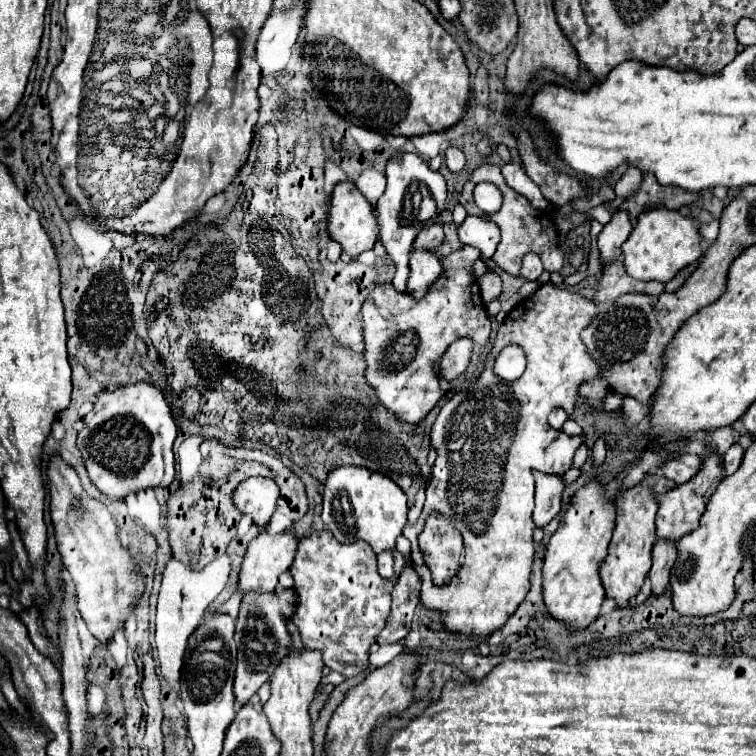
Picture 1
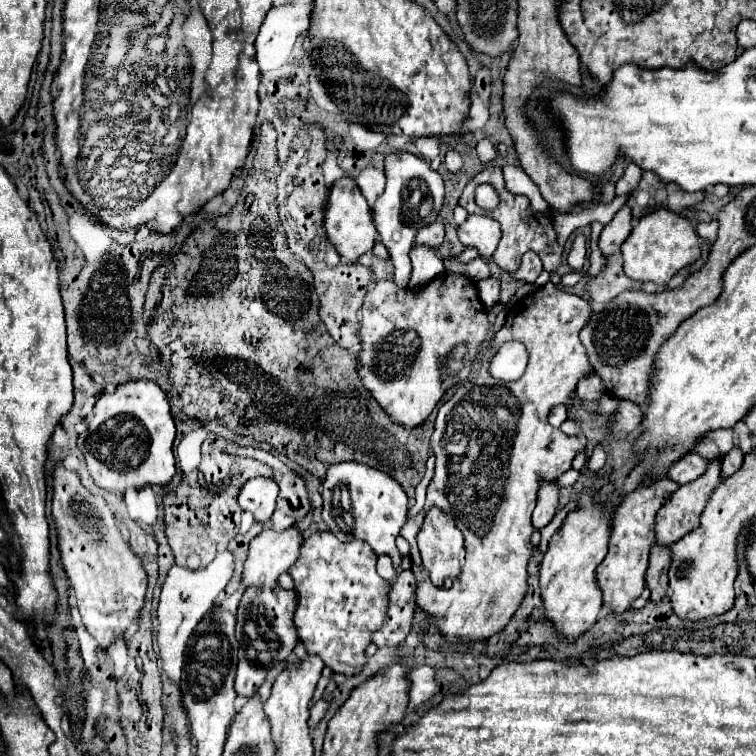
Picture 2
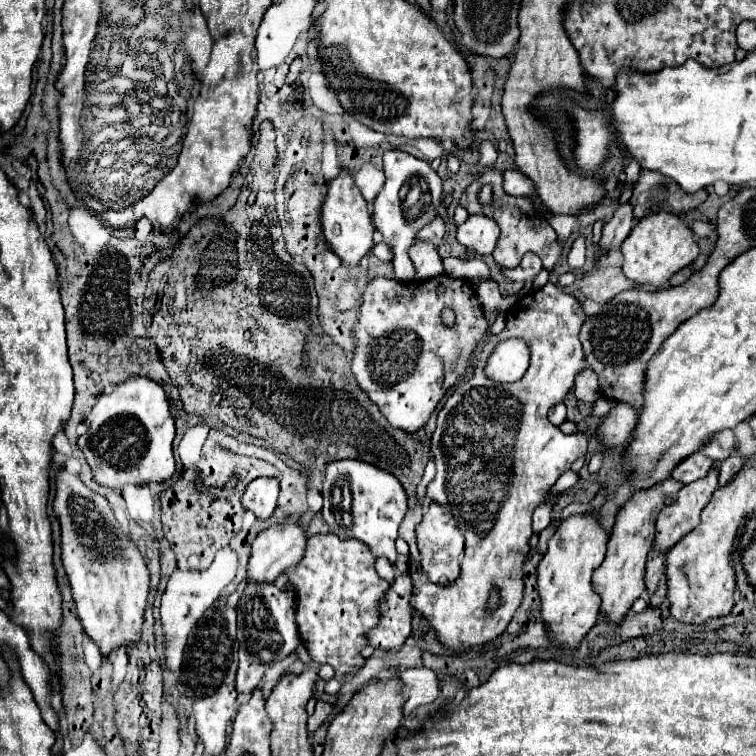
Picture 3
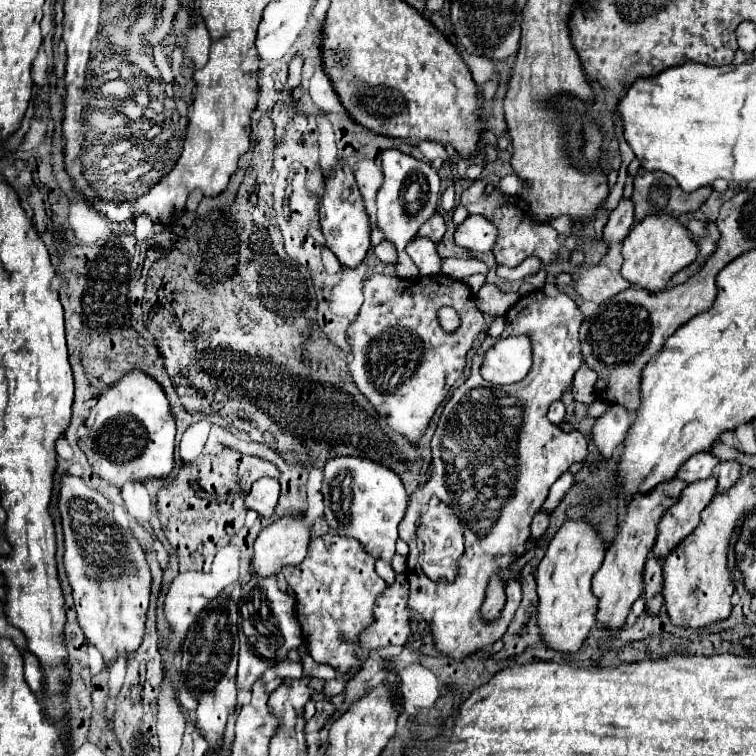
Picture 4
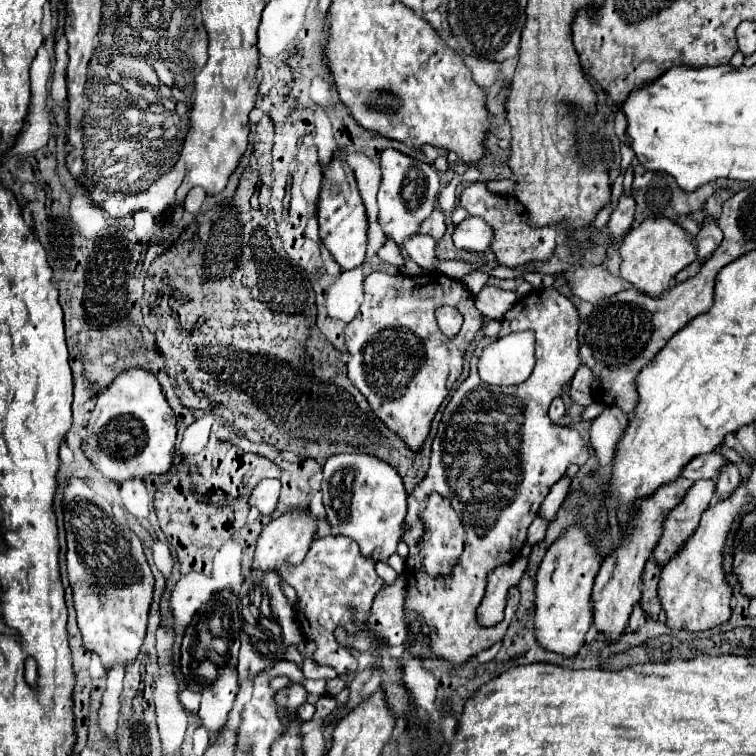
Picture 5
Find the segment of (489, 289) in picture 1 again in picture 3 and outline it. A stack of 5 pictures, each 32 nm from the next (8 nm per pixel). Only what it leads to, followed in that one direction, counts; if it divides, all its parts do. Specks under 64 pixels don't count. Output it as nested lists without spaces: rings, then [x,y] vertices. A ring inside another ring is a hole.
[[[482,280],[476,288],[476,294],[478,294],[478,300],[480,300],[484,312],[508,310],[516,302],[516,300],[502,300],[502,294],[494,280]]]

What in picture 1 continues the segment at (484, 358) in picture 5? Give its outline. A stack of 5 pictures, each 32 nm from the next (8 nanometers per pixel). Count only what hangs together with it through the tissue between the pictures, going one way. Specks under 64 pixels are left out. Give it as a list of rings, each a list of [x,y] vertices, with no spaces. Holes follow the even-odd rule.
[[[508,346],[500,352],[494,364],[494,374],[502,380],[516,380],[526,368],[524,352],[518,346]]]

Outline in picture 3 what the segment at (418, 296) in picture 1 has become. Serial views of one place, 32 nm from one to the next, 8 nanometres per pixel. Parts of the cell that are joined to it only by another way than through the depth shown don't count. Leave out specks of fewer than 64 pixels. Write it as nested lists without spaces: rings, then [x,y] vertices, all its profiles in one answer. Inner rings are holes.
[[[416,242],[416,244],[412,244],[408,254],[416,268],[414,282],[424,282],[424,280],[430,280],[432,276],[440,276],[444,272],[442,258],[438,256],[436,246],[432,246],[428,242]]]

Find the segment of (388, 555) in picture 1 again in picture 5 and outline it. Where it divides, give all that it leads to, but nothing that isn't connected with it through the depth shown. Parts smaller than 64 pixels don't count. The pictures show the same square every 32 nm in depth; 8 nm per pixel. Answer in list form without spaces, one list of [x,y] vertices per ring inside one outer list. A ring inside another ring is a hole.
[[[376,562],[376,572],[378,572],[378,576],[386,582],[386,584],[392,584],[394,580],[396,580],[396,572],[388,566],[388,562]]]

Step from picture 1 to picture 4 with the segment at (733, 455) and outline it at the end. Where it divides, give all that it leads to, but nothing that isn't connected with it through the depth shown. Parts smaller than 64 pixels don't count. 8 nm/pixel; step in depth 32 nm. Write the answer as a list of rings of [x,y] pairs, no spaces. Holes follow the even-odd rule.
[[[726,460],[726,462],[720,462],[720,468],[716,468],[716,478],[718,478],[718,490],[726,490],[730,488],[738,476],[740,476],[740,470],[742,470],[742,464],[738,460]]]

